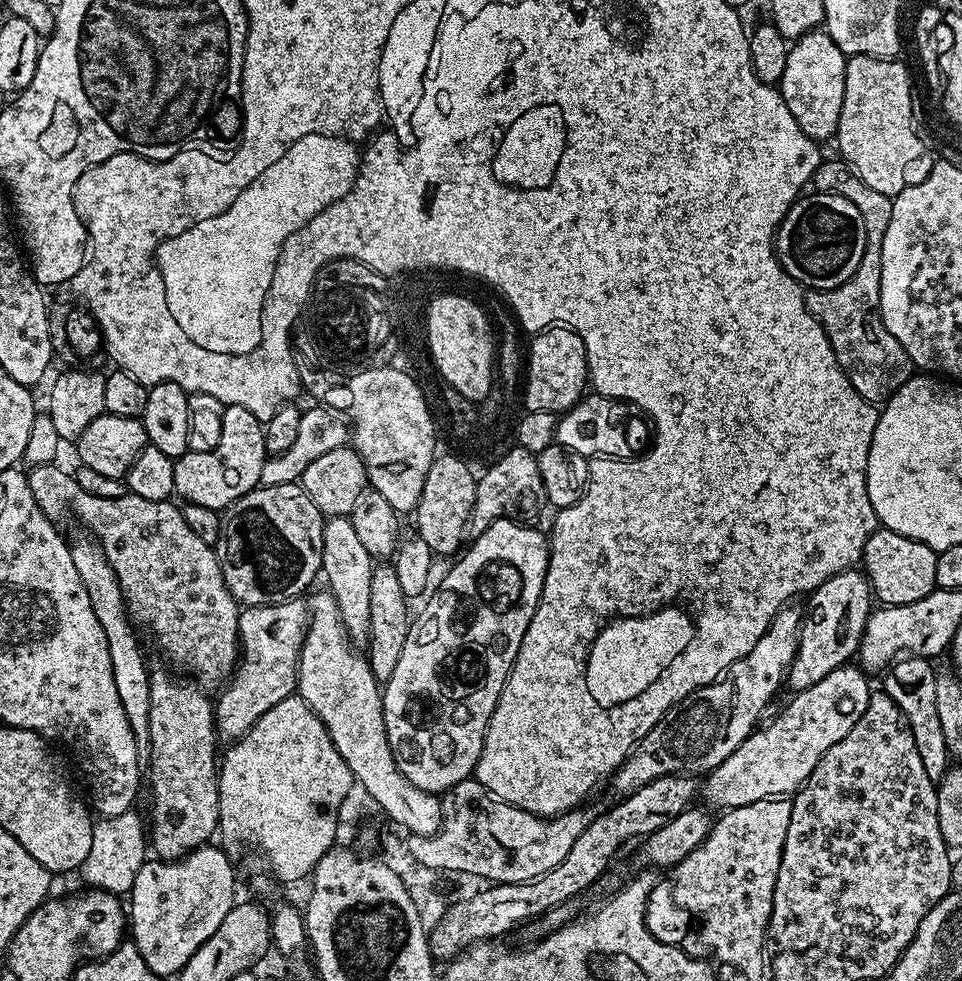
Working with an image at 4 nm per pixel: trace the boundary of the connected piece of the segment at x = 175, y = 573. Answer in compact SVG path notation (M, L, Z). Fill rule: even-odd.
M59 463L37 464L27 473L28 485L30 486L30 494L34 494L34 502L38 502L41 510L47 514L49 518L57 518L63 512L73 512L82 523L85 524L87 531L91 533L100 549L106 554L106 558L110 562L110 566L114 566L114 574L118 574L118 582L122 586L122 594L124 595L124 604L128 608L128 614L133 625L141 624L144 628L149 628L154 635L160 639L160 648L173 660L176 664L181 664L184 668L189 668L192 671L191 679L195 681L199 687L205 690L219 689L231 677L240 655L240 613L241 605L236 603L236 599L230 594L230 590L226 586L226 582L222 578L222 570L220 569L220 559L216 557L215 547L207 545L198 538L190 530L190 526L186 524L186 518L183 517L181 509L172 505L171 499L166 500L151 500L150 498L138 498L131 494L125 494L118 498L98 498L86 494L86 490L82 490L82 486L78 486L75 475L71 471L63 472L59 468Z

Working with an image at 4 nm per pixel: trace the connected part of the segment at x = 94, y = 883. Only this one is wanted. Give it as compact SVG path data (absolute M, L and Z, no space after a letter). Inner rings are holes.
M129 810L117 816L105 816L97 819L92 825L92 841L90 854L86 854L86 862L78 870L84 875L85 885L102 892L117 894L131 893L134 878L138 878L138 870L146 859L146 824L140 821L136 810Z

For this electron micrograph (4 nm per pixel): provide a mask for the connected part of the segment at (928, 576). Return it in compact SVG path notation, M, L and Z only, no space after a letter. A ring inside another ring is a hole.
M883 526L877 527L876 531L870 534L862 557L862 571L872 586L873 597L884 606L909 604L926 598L926 594L930 594L936 587L936 554L935 548L914 538L906 538Z

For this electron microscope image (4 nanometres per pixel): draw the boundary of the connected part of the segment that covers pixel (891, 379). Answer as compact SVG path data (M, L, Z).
M821 159L818 170L812 175L811 187L817 192L836 192L842 198L854 202L854 206L858 206L858 210L862 214L862 222L866 222L866 250L862 254L862 262L858 266L858 270L854 270L854 274L850 278L846 278L846 282L842 282L842 286L809 291L805 295L804 301L810 314L814 314L816 321L826 330L826 336L830 338L830 346L838 358L840 368L846 374L846 378L850 378L854 390L858 390L858 394L862 394L862 398L866 398L871 404L880 406L887 402L914 375L912 360L898 342L898 338L894 338L894 334L890 334L890 330L886 330L884 319L880 317L882 238L886 238L886 226L890 226L893 197L878 194L878 190L866 186L866 182L862 182L862 178L858 178L856 171L845 160L835 159Z

